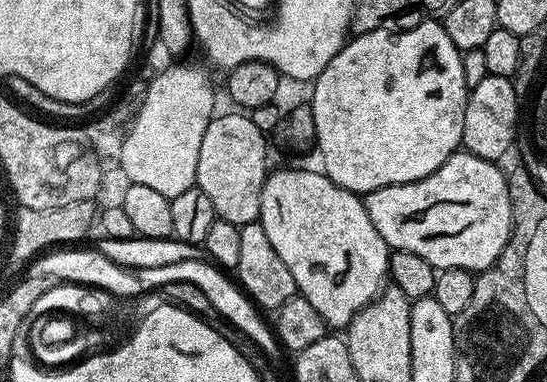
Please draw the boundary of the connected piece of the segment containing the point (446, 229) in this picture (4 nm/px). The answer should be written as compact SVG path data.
M467 152L452 154L422 180L378 188L363 195L362 201L370 220L374 220L374 228L378 228L378 236L382 236L392 250L418 252L418 256L435 266L437 271L446 268L491 271L512 234L512 201L504 171L493 159L479 158Z

